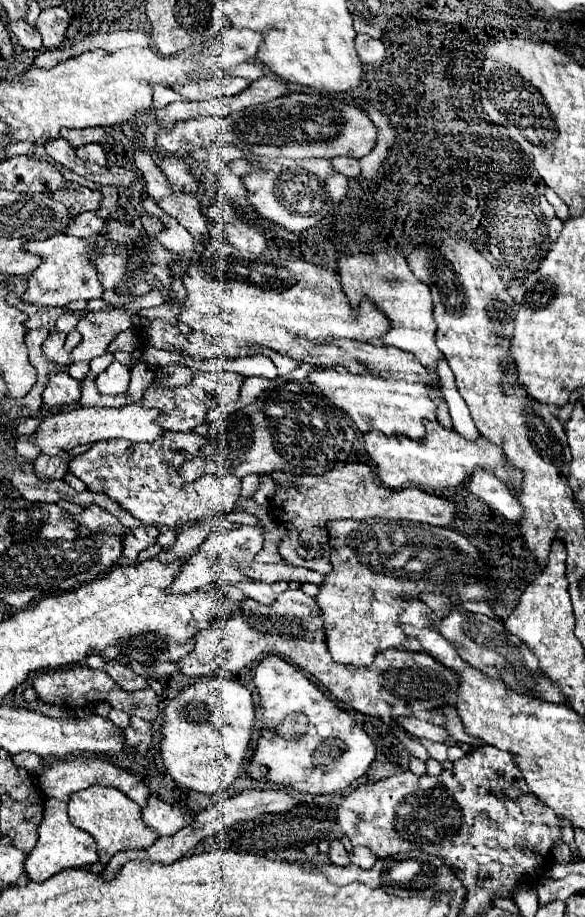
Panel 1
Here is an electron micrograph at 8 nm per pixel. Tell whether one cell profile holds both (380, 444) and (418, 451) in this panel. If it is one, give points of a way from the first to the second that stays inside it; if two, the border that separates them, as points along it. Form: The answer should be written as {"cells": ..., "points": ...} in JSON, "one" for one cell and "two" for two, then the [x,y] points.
{"cells":"one","points":[[399,450]]}

